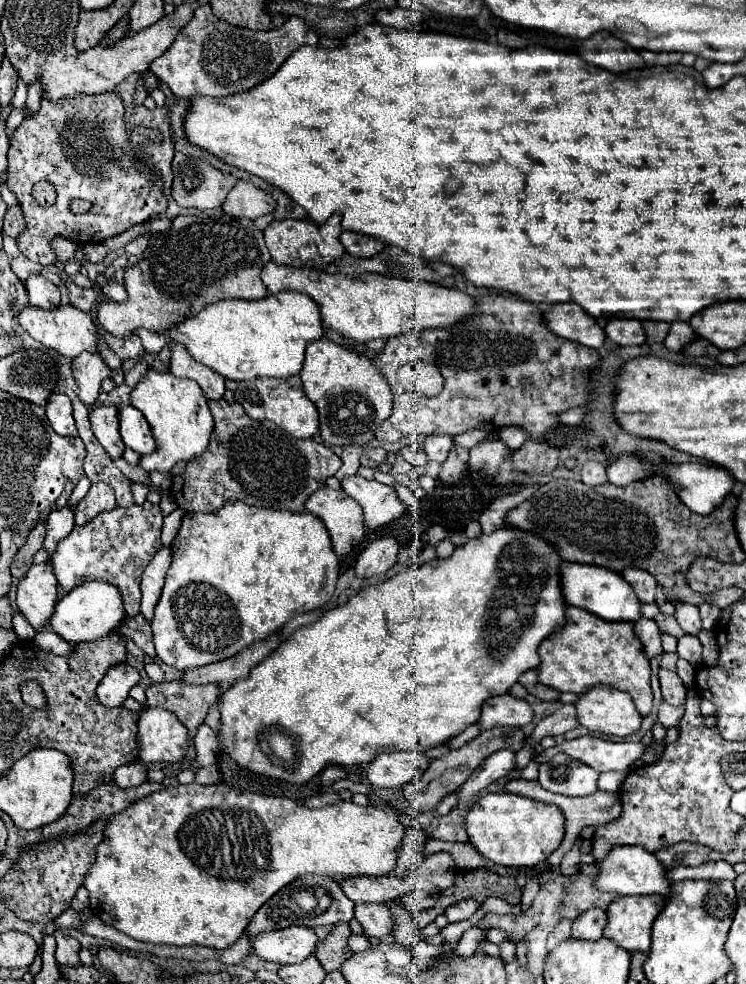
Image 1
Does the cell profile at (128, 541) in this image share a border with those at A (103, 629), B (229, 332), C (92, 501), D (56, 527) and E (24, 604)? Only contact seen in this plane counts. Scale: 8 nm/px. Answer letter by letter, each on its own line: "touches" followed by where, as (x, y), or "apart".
A: touches (108, 582)
B: apart
C: touches (94, 517)
D: touches (58, 542)
E: touches (54, 574)

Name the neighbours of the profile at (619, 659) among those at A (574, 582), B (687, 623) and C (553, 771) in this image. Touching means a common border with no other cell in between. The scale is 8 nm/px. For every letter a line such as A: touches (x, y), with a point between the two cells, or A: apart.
A: touches (599, 616)
B: apart
C: apart

